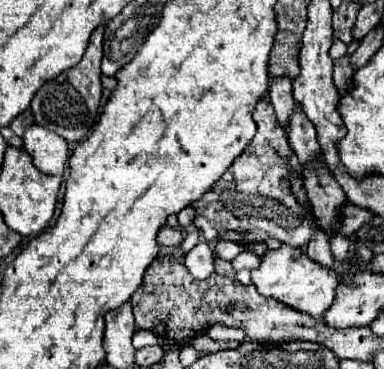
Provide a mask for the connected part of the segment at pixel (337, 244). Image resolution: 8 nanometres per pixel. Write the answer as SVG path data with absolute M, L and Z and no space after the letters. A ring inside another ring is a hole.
M344 235L330 237L330 249L332 249L332 255L336 257L336 261L344 261L346 259L348 245L350 245L350 239L344 237Z

